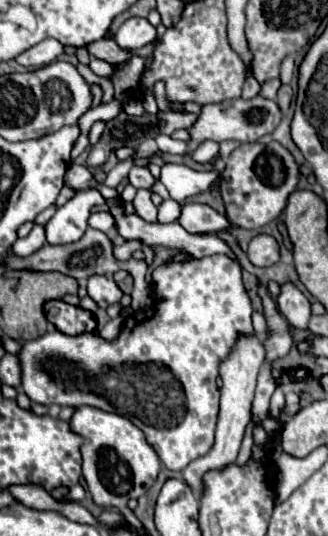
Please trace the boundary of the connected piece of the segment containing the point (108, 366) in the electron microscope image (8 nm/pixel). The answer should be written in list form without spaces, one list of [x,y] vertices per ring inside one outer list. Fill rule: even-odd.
[[[214,254],[214,256],[206,256],[206,258],[200,258],[200,260],[190,260],[190,262],[178,262],[178,264],[162,264],[160,268],[156,268],[152,272],[152,288],[154,288],[154,294],[156,294],[156,304],[152,308],[146,308],[146,310],[140,310],[140,312],[134,312],[132,316],[128,316],[128,320],[124,322],[124,328],[122,332],[118,334],[116,340],[112,342],[106,342],[102,340],[98,334],[78,334],[78,336],[68,336],[64,332],[48,332],[36,340],[30,340],[30,342],[24,342],[22,344],[22,350],[20,350],[20,366],[22,366],[22,390],[28,394],[28,398],[32,402],[38,402],[38,404],[58,404],[58,406],[94,406],[94,408],[100,408],[100,410],[106,410],[106,412],[116,412],[116,414],[122,414],[126,418],[130,418],[130,422],[134,422],[144,434],[146,434],[146,440],[148,444],[156,450],[156,454],[160,456],[162,464],[168,468],[168,470],[184,470],[184,466],[188,466],[188,462],[208,454],[208,450],[212,448],[212,442],[214,442],[214,430],[216,430],[216,418],[218,418],[218,400],[220,400],[220,392],[218,392],[218,386],[216,380],[219,375],[219,363],[224,356],[228,356],[230,352],[230,346],[236,342],[238,334],[252,334],[252,304],[250,304],[250,298],[244,290],[244,284],[242,284],[242,268],[238,266],[236,260],[228,258],[226,254]]]

